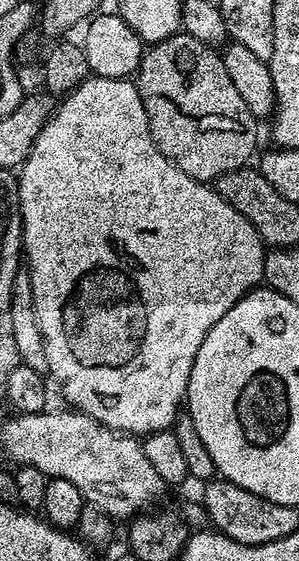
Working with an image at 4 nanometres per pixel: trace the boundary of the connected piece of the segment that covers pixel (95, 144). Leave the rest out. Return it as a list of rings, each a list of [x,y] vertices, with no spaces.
[[[89,77],[82,85],[78,85],[78,89],[63,96],[44,123],[42,133],[34,141],[26,161],[20,164],[18,182],[20,219],[24,222],[22,251],[26,256],[26,266],[32,282],[34,309],[42,329],[42,341],[46,345],[48,375],[56,378],[68,402],[65,404],[104,427],[129,435],[143,437],[169,430],[175,424],[176,416],[181,414],[188,393],[190,369],[194,369],[194,357],[198,357],[198,349],[202,349],[206,333],[210,333],[216,322],[230,313],[232,306],[244,294],[255,291],[264,283],[266,244],[260,240],[254,225],[250,225],[250,221],[246,221],[238,209],[228,204],[209,184],[199,183],[197,179],[182,173],[182,169],[178,169],[157,149],[152,140],[140,91],[131,78]]]

